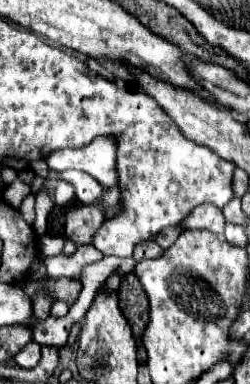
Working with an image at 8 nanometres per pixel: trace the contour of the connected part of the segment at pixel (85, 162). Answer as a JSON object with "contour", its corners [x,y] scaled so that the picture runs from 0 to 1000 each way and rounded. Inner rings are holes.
{"contour":[[[420,354],[372,365],[372,375],[340,385],[212,396],[212,406],[180,411],[180,422],[204,443],[300,438],[348,448],[412,490],[468,484],[468,448],[452,448],[452,365],[420,365]]]}

